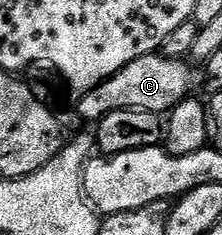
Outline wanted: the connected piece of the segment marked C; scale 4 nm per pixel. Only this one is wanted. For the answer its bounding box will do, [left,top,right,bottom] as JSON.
[78,53,194,121]

